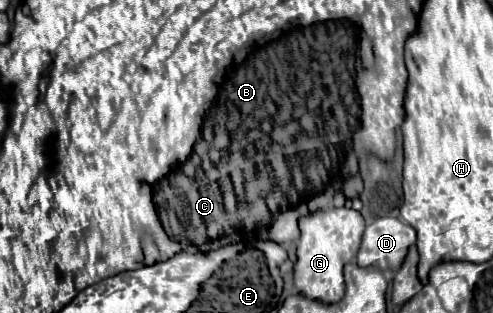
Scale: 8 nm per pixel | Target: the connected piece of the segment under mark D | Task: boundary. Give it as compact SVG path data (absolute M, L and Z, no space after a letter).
M378 218L364 230L358 252L358 266L378 266L380 270L396 272L408 248L416 242L416 230L398 218Z

